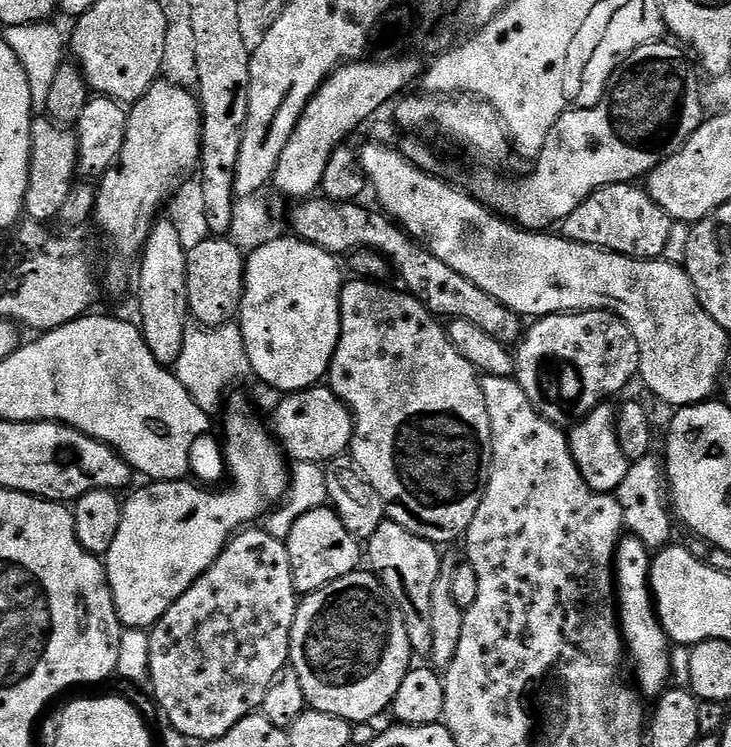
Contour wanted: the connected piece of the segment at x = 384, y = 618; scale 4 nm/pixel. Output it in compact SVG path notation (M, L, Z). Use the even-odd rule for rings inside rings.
M368 570L346 574L346 578L338 578L338 582L330 582L322 590L307 593L297 603L288 654L291 668L298 670L308 707L338 714L338 718L346 718L353 726L375 721L375 716L391 709L402 678L414 664L410 634L400 609L393 604L380 579Z

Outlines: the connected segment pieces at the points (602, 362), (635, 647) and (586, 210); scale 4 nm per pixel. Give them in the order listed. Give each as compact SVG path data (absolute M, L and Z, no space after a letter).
M559 312L556 316L542 316L535 321L536 324L532 329L523 333L522 339L515 345L514 355L516 358L516 375L515 379L522 386L522 390L526 394L526 398L530 398L530 402L540 412L541 416L546 417L552 424L561 426L572 426L577 422L589 416L592 411L605 402L611 401L611 396L616 396L628 383L633 379L637 379L640 371L640 351L638 350L638 342L634 342L634 334L630 334L630 326L626 326L626 322L622 322L615 316L613 312Z
M628 534L621 539L616 547L616 563L614 571L616 574L616 598L618 601L618 615L624 634L624 642L627 653L630 655L630 664L636 667L636 680L634 684L645 697L655 698L669 687L672 675L672 653L670 651L670 641L668 635L664 633L664 627L656 618L656 602L652 598L652 590L648 583L650 570L652 569L653 553L649 545L645 544L639 536Z
M635 183L611 184L590 194L590 198L586 198L586 202L582 202L574 214L563 220L564 239L635 260L661 259L674 221L668 217L666 210L662 210L662 206L658 206L658 202L654 202L654 198L650 198L648 191L636 187L640 186Z

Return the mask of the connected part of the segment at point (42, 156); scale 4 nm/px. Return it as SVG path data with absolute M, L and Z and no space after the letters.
M40 114L32 121L30 130L30 174L28 189L24 199L24 212L28 220L52 222L57 219L62 210L62 202L66 202L73 184L78 180L78 142L75 131L71 127L61 126L47 114Z

